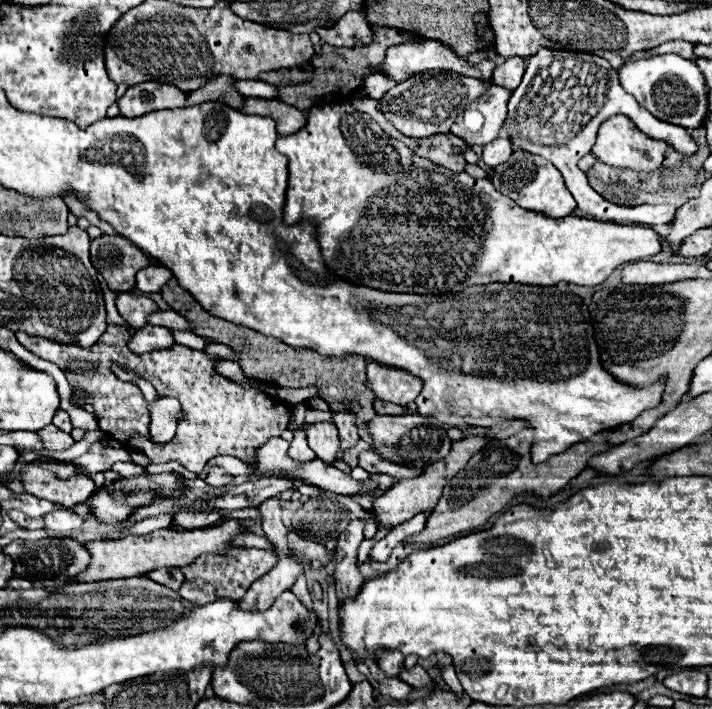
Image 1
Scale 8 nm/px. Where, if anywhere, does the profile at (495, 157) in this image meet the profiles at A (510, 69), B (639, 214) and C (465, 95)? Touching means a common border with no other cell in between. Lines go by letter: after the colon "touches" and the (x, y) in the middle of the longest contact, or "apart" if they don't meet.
A: apart
B: touches (508, 139)
C: apart

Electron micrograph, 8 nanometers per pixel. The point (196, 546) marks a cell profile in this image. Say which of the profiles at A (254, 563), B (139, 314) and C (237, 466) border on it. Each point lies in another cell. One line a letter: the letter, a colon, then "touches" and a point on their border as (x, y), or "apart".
A: touches (203, 553)
B: apart
C: apart

